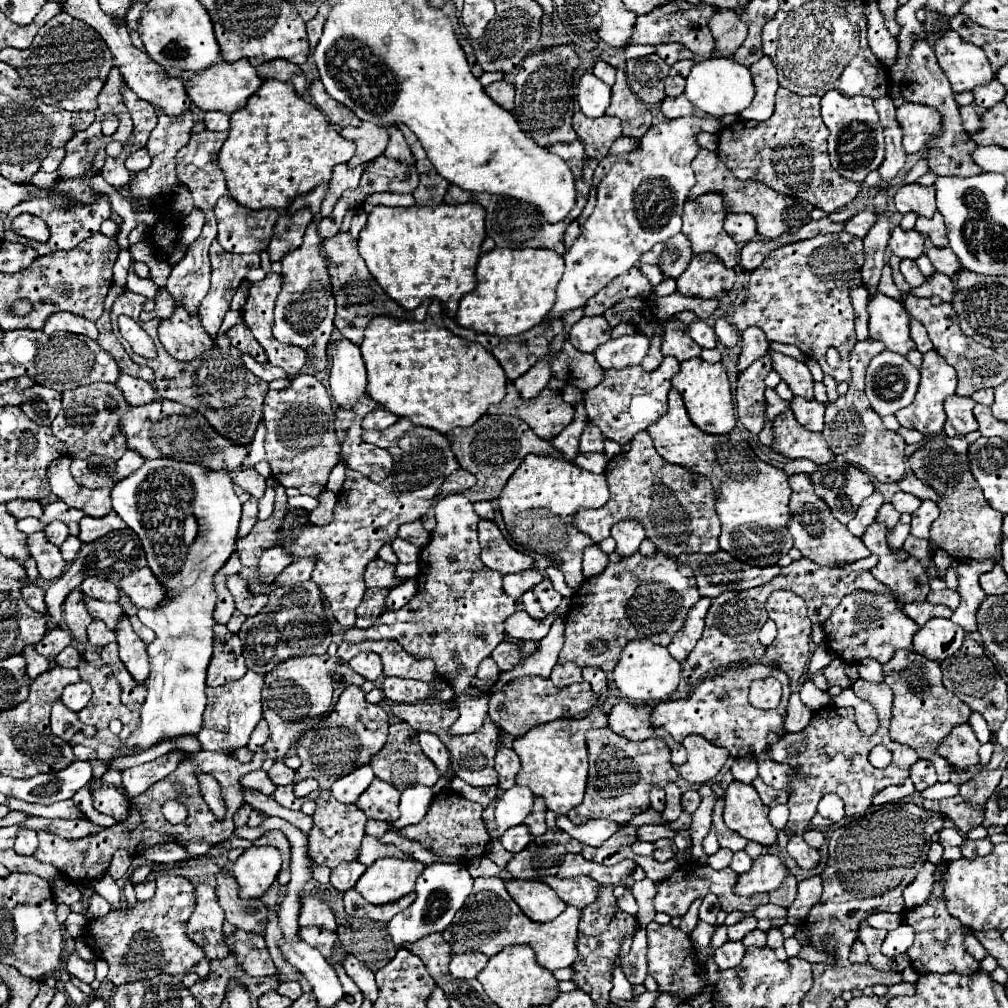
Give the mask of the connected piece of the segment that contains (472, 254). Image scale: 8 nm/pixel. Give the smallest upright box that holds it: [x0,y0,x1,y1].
[359,203,485,309]

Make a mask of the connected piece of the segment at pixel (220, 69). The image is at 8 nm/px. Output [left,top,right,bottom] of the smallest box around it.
[185,59,263,115]

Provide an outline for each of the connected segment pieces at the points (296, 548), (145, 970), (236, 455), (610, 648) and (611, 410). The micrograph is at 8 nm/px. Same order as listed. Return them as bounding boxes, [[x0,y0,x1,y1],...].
[[283,419,459,611],[83,875,205,985],[121,401,265,499],[559,551,701,673],[585,357,679,445]]

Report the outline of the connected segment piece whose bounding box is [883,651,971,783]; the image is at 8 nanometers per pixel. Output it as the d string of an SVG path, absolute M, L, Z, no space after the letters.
M897 651L887 665L883 665L885 683L893 691L893 717L891 717L891 739L895 743L909 745L917 751L919 757L929 759L939 775L939 783L949 781L953 767L939 755L935 755L939 743L951 733L951 727L959 723L967 723L971 709L957 699L951 691L947 691L939 677L939 663L923 659L913 651Z

